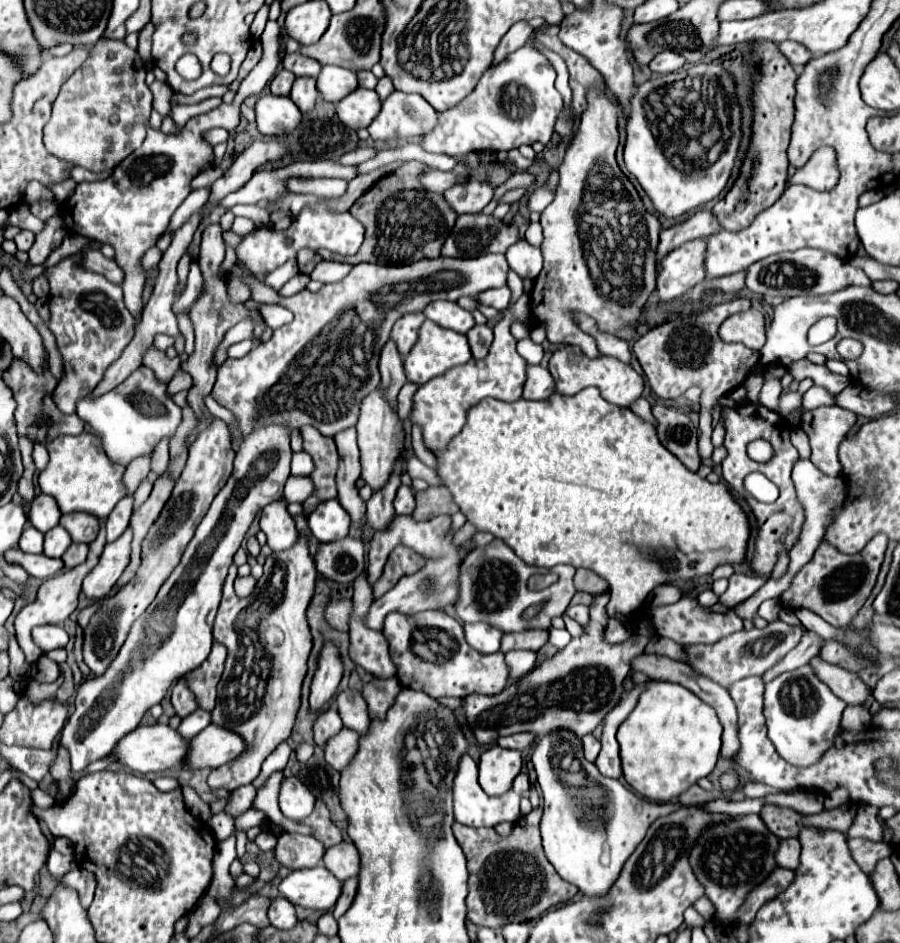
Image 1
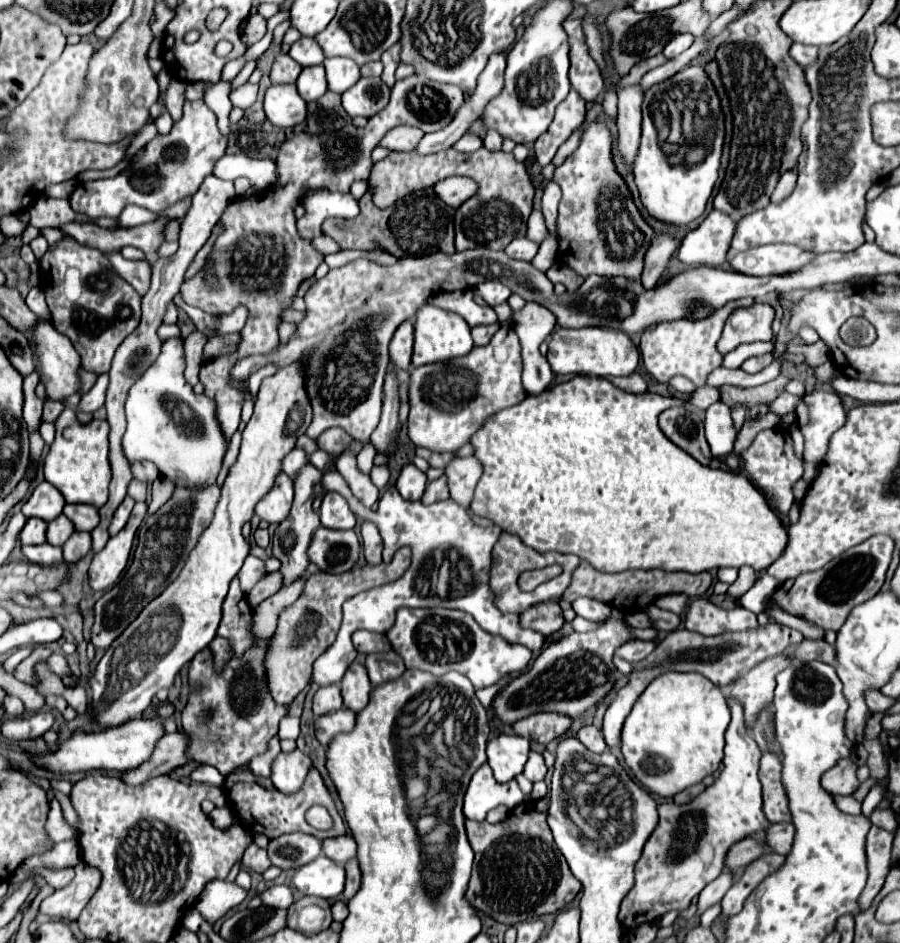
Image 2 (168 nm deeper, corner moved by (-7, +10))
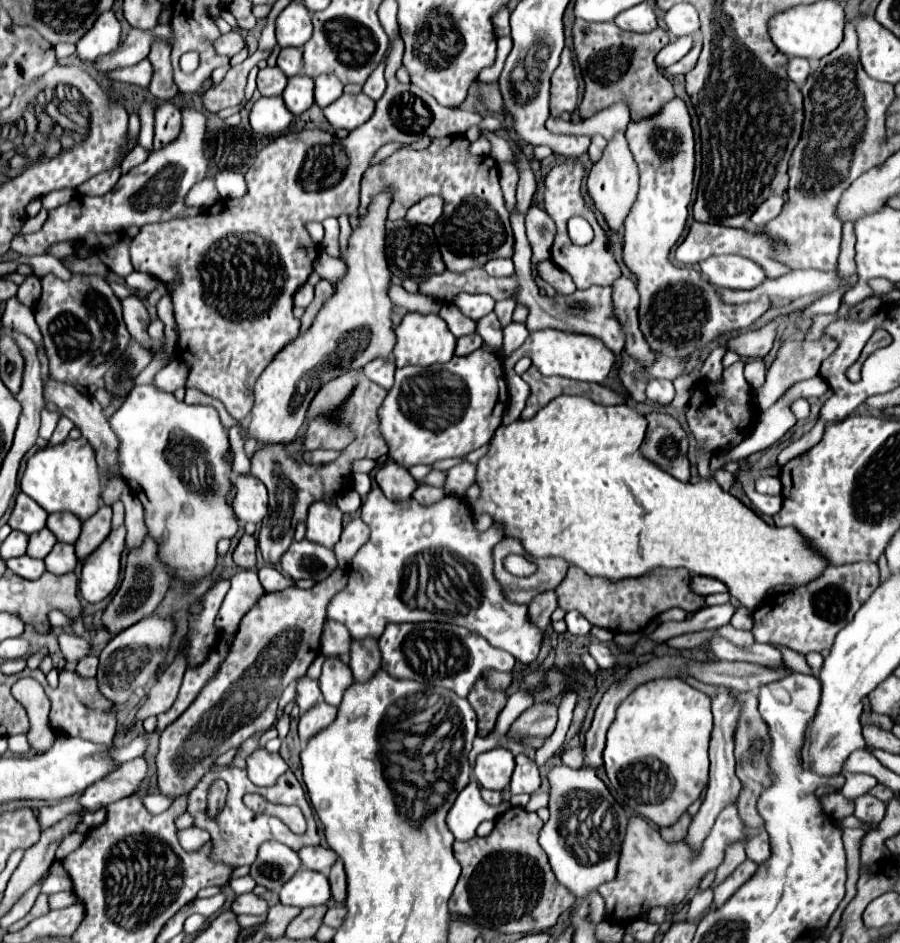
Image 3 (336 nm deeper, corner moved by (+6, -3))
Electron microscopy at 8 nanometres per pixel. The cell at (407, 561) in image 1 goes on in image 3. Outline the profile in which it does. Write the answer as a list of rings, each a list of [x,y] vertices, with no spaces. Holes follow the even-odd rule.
[[[336,569],[328,579],[316,583],[312,589],[284,589],[276,593],[264,593],[258,603],[242,617],[238,635],[234,637],[230,655],[222,663],[220,671],[208,685],[202,689],[198,699],[160,735],[160,751],[156,757],[158,765],[158,785],[160,791],[172,799],[178,795],[186,795],[196,787],[196,783],[212,769],[212,759],[222,755],[224,751],[242,745],[248,737],[258,731],[266,731],[278,721],[278,701],[282,689],[298,677],[306,673],[312,661],[320,655],[320,637],[326,621],[326,607],[330,599],[348,585],[348,571]]]

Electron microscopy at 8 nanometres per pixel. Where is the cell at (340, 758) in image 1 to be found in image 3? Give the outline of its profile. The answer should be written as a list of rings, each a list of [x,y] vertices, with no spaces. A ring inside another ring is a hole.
[[[324,701],[320,703],[320,707],[312,707],[312,711],[306,711],[300,717],[300,725],[298,725],[300,741],[308,743],[316,733],[326,729],[336,719],[336,711],[338,711],[336,707],[324,703]]]

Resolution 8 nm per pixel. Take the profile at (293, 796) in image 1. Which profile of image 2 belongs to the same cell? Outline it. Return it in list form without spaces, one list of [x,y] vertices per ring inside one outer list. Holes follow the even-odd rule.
[[[301,750],[279,752],[271,766],[271,780],[281,792],[293,794],[301,788],[305,774],[309,772],[311,766],[313,762]]]

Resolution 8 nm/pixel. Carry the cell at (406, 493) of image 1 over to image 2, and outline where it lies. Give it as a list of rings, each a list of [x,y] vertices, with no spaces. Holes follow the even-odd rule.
[[[405,464],[397,478],[397,488],[405,500],[419,500],[427,488],[427,476],[415,464]]]

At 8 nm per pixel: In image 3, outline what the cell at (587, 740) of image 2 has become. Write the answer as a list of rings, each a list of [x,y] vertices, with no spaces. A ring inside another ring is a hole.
[[[570,747],[562,753],[562,763],[572,767],[572,769],[580,769],[584,765],[584,749],[582,747]]]

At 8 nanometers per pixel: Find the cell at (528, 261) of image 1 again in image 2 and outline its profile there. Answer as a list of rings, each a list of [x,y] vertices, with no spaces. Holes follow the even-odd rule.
[[[517,238],[513,240],[507,248],[505,248],[505,254],[509,258],[515,258],[515,260],[533,260],[533,256],[537,254],[539,246],[535,242],[531,242],[529,238]]]

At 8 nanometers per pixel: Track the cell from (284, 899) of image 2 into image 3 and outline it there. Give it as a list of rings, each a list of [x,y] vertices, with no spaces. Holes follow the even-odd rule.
[[[246,893],[246,895],[238,895],[238,899],[232,903],[232,911],[236,915],[242,915],[242,913],[266,915],[268,903],[262,897],[256,897],[254,893]]]

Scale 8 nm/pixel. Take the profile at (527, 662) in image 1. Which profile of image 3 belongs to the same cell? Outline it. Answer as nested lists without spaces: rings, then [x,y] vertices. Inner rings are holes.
[[[374,487],[360,507],[360,519],[370,527],[370,539],[352,559],[348,587],[328,605],[328,619],[342,623],[354,639],[378,639],[388,623],[456,623],[476,631],[494,647],[512,653],[522,663],[532,663],[538,657],[542,631],[528,623],[526,605],[512,605],[504,599],[500,585],[492,575],[492,547],[502,539],[500,529],[490,527],[488,531],[478,533],[464,499],[446,495],[440,503],[420,507],[414,499],[400,503],[390,501],[384,497],[380,487]],[[440,573],[446,573],[452,583],[442,583]]]

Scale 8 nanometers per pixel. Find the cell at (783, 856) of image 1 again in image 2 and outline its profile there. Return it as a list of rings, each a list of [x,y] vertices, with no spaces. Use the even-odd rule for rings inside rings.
[[[781,822],[781,824],[771,824],[765,832],[765,842],[767,846],[777,852],[777,854],[789,854],[791,844],[793,844],[795,828],[791,822]]]

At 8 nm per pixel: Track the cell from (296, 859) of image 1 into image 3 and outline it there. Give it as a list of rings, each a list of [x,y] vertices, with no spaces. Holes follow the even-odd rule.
[[[268,841],[260,847],[256,861],[250,867],[250,877],[270,891],[280,891],[280,887],[294,877],[302,867],[296,851],[278,841]]]

